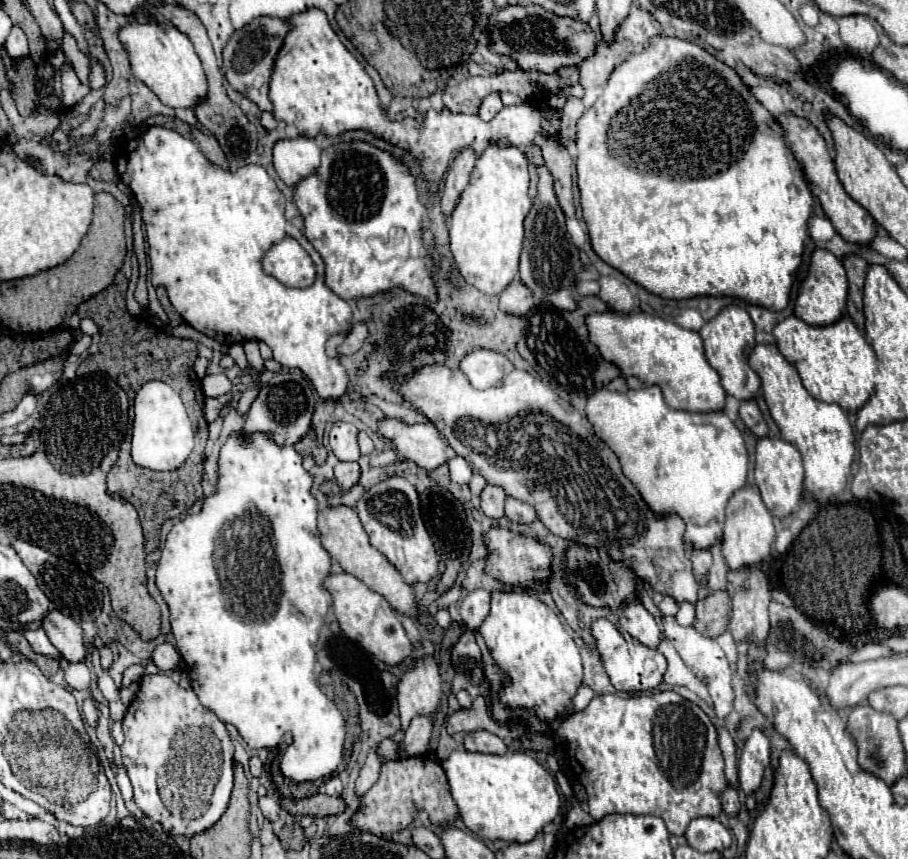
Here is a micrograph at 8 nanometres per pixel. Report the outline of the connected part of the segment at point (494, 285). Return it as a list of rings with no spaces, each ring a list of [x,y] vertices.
[[[492,143],[476,161],[470,185],[450,217],[450,251],[460,275],[482,293],[500,295],[518,278],[524,217],[530,211],[528,161],[518,147]]]

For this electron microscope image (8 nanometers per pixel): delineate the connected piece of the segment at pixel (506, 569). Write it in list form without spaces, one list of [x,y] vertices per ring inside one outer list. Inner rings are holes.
[[[492,527],[486,533],[486,545],[490,547],[486,571],[500,579],[504,585],[524,585],[524,587],[538,587],[538,581],[546,581],[550,575],[552,565],[552,549],[540,543],[536,537],[516,535],[512,531]]]

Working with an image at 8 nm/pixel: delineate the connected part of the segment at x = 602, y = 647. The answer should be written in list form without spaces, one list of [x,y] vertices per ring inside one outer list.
[[[608,619],[592,621],[592,637],[596,641],[596,651],[602,659],[602,665],[616,691],[650,691],[662,683],[666,657],[658,649],[650,649],[638,641],[626,639]]]

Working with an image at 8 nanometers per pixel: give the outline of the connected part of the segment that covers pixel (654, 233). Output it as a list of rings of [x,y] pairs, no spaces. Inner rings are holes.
[[[652,37],[640,53],[632,53],[612,73],[602,97],[580,117],[576,147],[576,171],[584,221],[588,225],[592,247],[602,261],[620,269],[626,277],[664,299],[690,299],[698,295],[738,297],[750,305],[760,305],[770,311],[782,311],[788,305],[792,285],[804,263],[802,255],[810,237],[808,221],[814,215],[814,195],[808,187],[800,163],[794,159],[790,147],[784,141],[782,125],[770,111],[762,107],[762,103],[750,93],[750,87],[740,79],[740,75],[732,67],[718,61],[714,55],[710,55],[696,43],[676,37]]]

